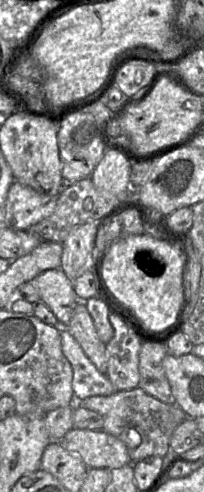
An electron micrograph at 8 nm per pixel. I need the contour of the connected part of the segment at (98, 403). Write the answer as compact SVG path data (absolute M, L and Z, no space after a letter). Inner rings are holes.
M140 387L106 396L91 396L76 403L103 417L102 430L124 442L132 462L151 456L165 457L170 453L172 432L188 417L177 404L163 403Z

